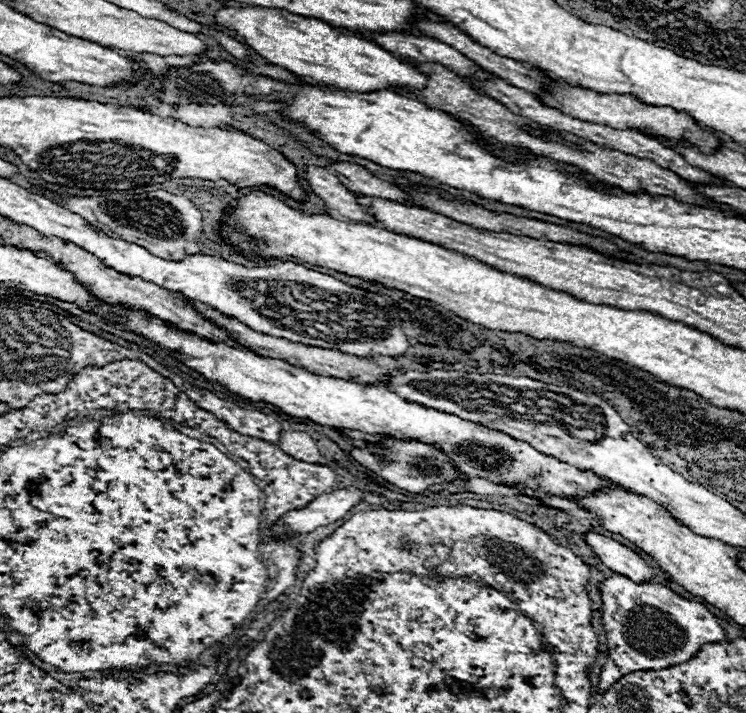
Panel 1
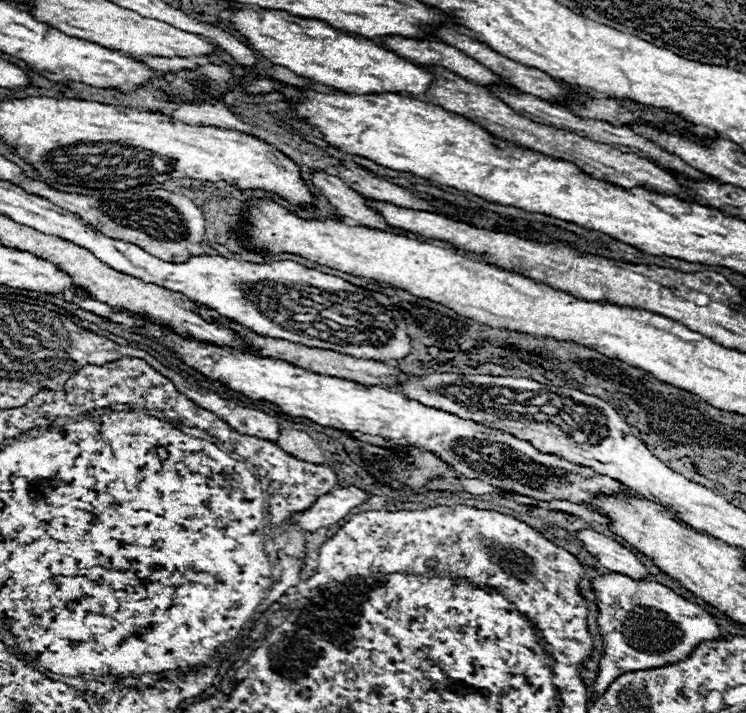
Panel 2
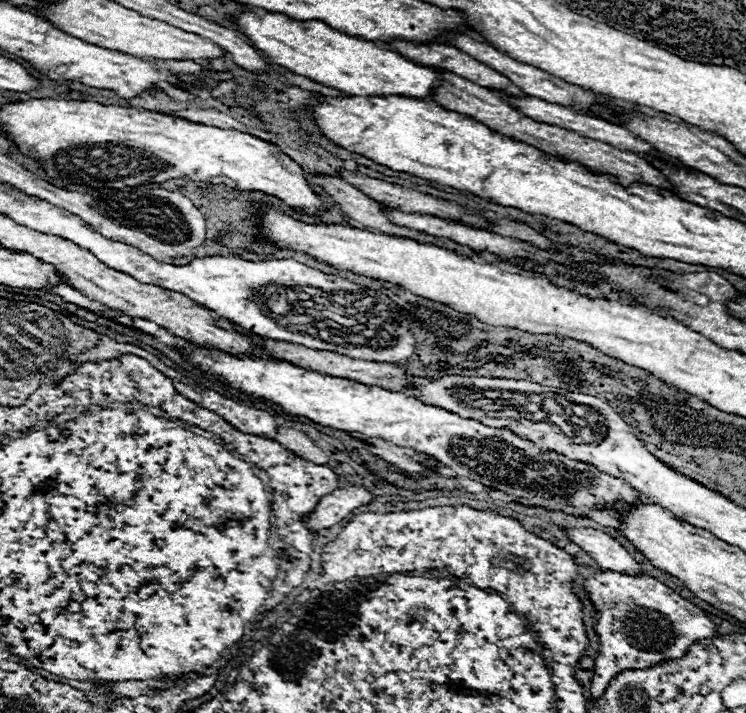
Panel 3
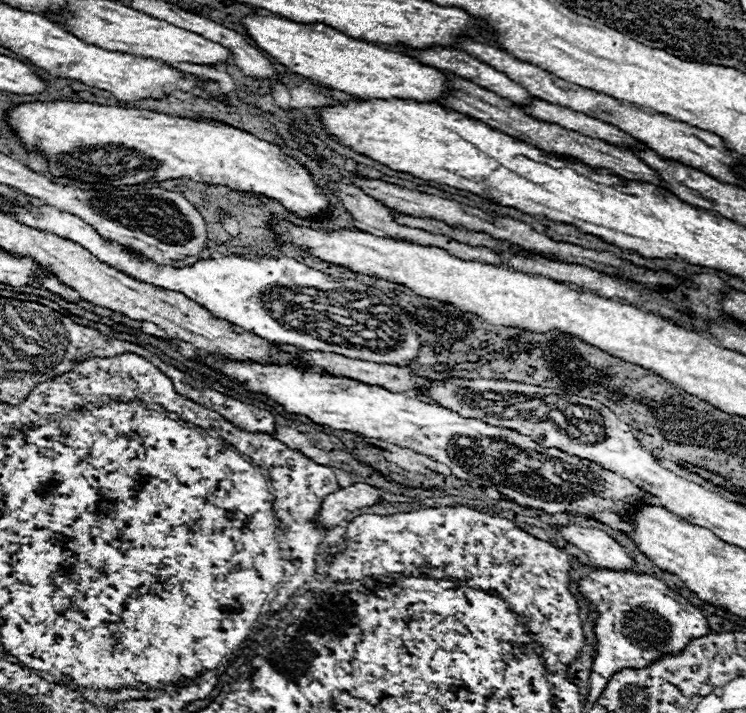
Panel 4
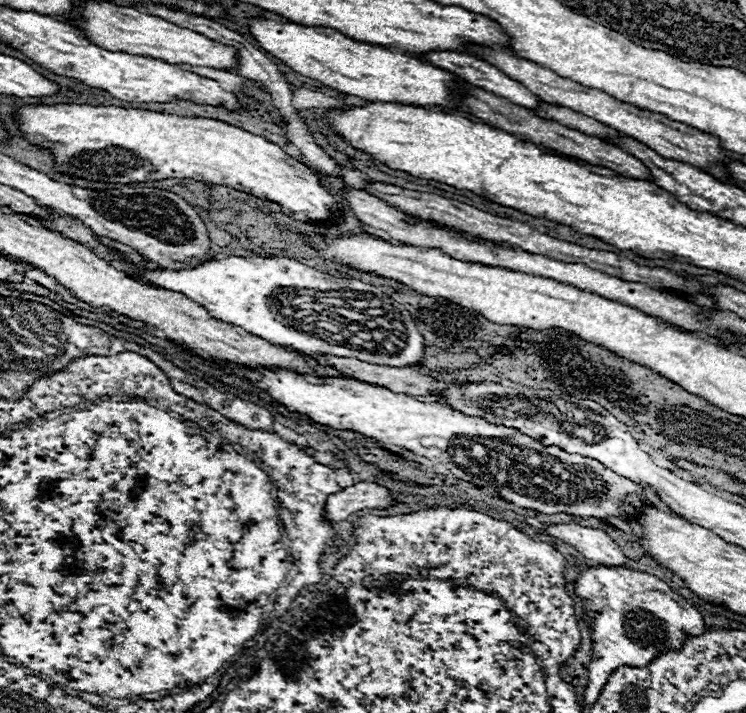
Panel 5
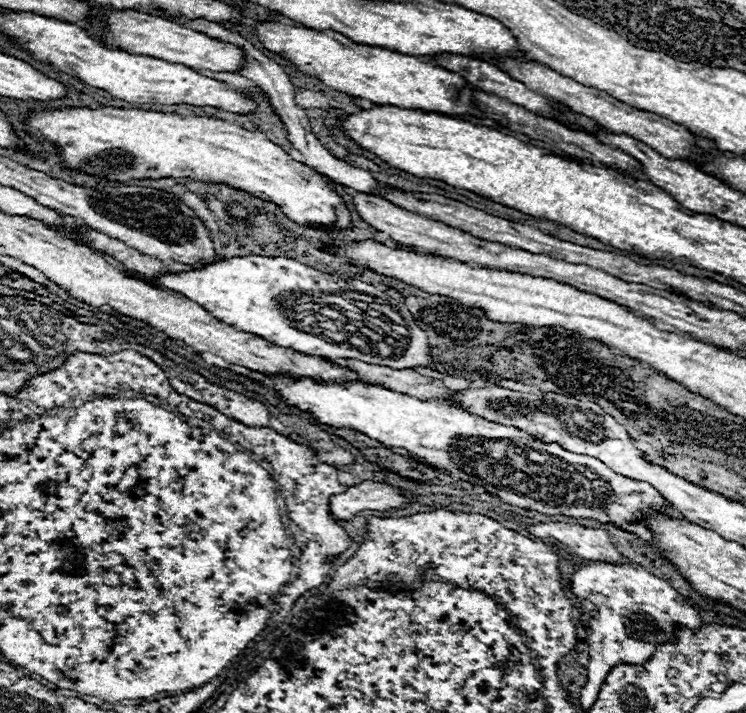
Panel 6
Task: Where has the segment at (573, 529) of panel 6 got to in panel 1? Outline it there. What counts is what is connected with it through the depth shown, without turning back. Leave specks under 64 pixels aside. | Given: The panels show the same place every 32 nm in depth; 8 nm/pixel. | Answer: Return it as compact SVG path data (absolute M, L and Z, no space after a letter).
M586 532L586 544L592 548L592 552L616 574L624 574L626 578L644 584L644 582L654 582L654 570L652 566L634 550L628 546L620 544L614 538L596 534L596 532Z

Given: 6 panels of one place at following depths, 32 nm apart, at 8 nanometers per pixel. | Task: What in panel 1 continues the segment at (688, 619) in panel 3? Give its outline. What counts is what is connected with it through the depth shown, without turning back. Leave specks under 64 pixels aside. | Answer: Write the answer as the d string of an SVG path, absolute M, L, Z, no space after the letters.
M626 576L606 578L602 584L602 624L608 638L608 658L600 672L600 692L636 670L660 670L690 660L702 644L728 642L718 618L698 602L690 602L670 588L646 582L636 584Z

